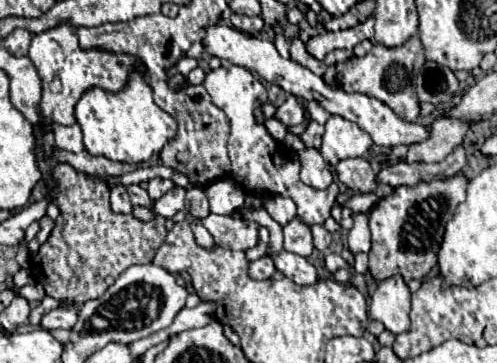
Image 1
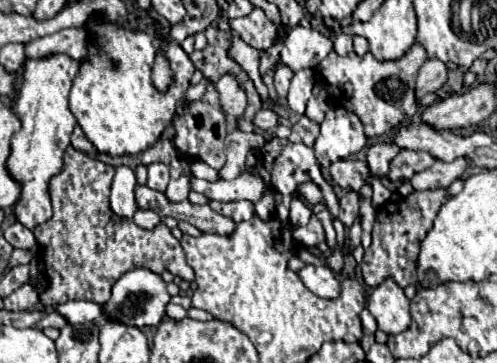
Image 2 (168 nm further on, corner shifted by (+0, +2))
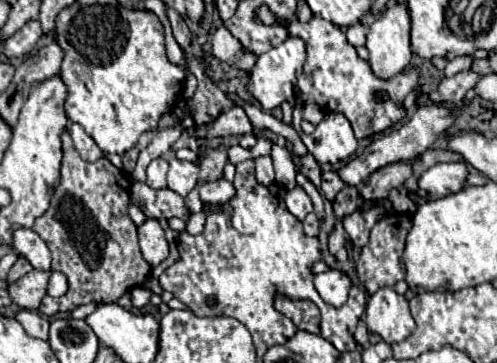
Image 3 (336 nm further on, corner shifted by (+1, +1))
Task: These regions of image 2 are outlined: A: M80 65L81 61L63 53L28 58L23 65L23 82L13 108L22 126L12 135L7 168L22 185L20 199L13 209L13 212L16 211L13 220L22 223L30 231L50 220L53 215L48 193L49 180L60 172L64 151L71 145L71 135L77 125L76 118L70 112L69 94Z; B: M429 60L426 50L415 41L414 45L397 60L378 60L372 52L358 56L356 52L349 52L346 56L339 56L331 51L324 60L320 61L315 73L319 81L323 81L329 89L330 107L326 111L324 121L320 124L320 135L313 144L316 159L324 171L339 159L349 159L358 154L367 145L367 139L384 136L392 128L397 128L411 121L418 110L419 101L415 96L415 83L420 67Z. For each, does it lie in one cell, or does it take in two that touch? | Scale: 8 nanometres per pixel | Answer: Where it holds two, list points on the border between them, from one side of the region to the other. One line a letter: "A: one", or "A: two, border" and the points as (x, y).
A: one
B: two, border (330, 106), (341, 106), (349, 109), (360, 120), (367, 138)

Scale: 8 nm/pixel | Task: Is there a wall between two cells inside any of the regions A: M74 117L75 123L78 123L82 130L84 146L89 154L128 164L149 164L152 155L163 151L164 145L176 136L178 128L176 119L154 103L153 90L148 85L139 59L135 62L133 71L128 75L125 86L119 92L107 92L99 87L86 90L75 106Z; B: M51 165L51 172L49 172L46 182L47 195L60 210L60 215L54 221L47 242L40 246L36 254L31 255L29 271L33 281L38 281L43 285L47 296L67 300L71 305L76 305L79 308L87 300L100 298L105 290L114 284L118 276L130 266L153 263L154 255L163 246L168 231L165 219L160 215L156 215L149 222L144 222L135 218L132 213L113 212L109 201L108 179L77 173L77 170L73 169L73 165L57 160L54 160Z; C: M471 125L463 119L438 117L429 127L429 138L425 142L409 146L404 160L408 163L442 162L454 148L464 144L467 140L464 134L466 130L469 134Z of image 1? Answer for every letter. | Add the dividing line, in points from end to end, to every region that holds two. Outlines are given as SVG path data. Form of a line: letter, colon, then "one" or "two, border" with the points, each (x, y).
A: one
B: one
C: one

